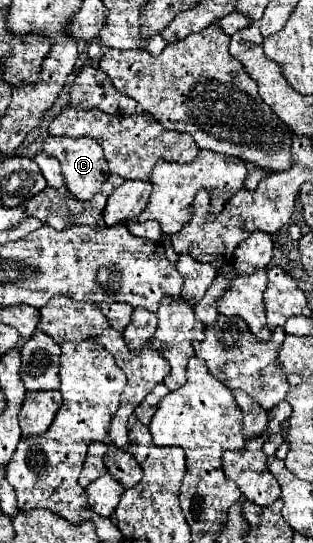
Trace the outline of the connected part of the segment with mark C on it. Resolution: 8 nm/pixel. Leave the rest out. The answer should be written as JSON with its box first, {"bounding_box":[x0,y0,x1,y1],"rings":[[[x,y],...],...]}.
{"bounding_box":[44,136,110,200],"rings":[[[48,136],[46,142],[44,142],[44,152],[48,156],[54,156],[58,158],[58,162],[62,164],[62,176],[66,180],[66,186],[70,190],[70,194],[76,198],[76,200],[90,200],[90,196],[94,196],[102,182],[108,180],[110,172],[108,172],[108,164],[104,160],[104,154],[102,154],[102,146],[96,142],[96,140],[90,140],[90,138],[54,138],[54,136]]]}

